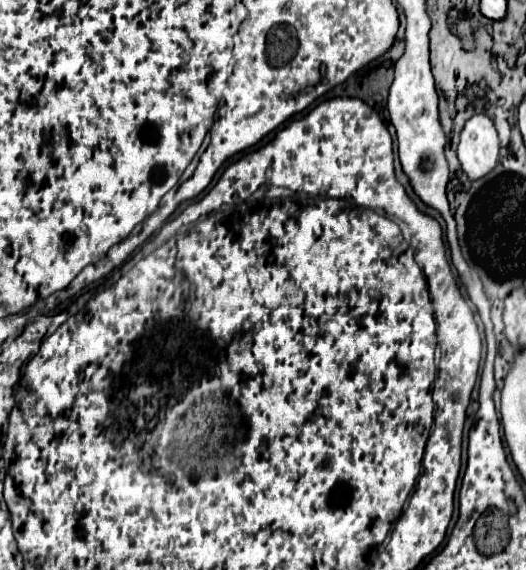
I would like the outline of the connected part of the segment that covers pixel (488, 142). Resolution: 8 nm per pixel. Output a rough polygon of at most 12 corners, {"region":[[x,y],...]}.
{"region":[[487,115],[465,123],[457,157],[471,181],[495,169],[499,135]]}

